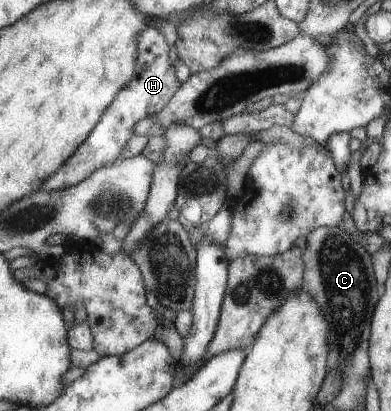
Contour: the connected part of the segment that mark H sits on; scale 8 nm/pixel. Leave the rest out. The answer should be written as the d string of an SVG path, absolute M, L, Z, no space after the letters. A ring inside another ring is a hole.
M144 27L136 41L138 56L135 58L135 74L115 94L115 98L100 115L99 122L90 134L64 164L60 166L37 190L51 191L68 188L86 179L100 167L110 165L124 148L126 141L133 135L134 124L149 114L156 113L167 106L181 85L168 62L168 42L155 27Z

